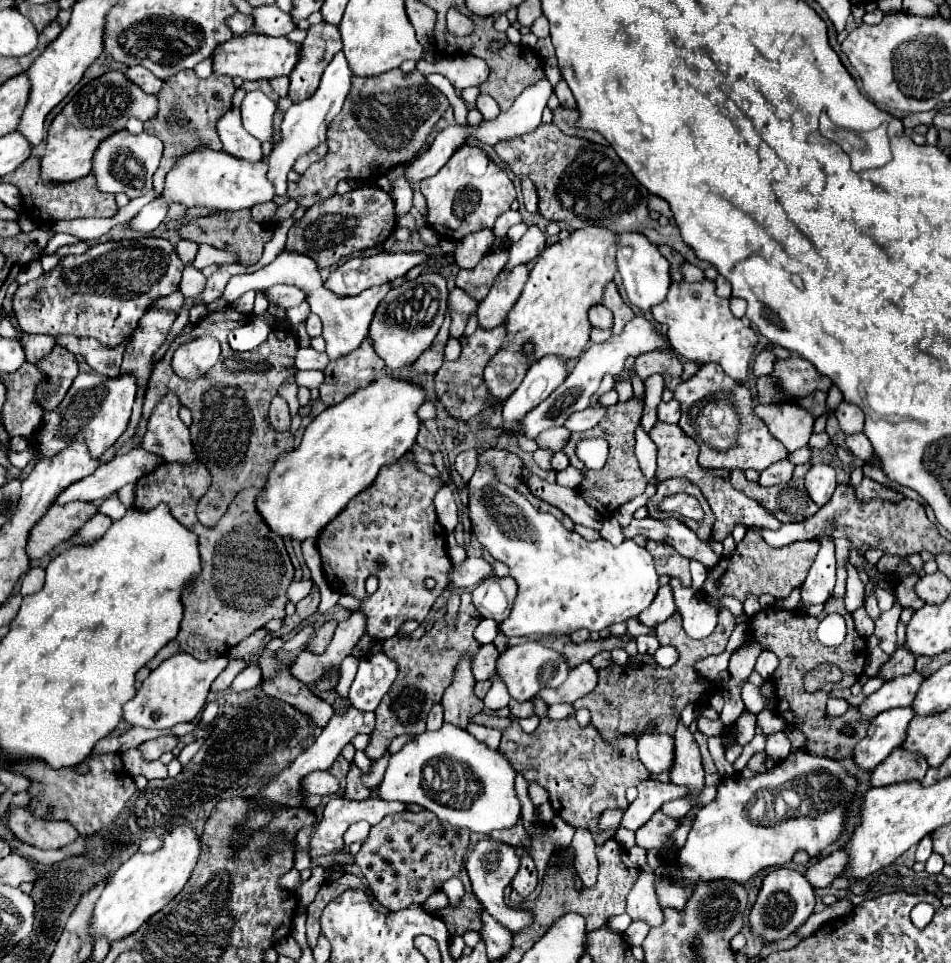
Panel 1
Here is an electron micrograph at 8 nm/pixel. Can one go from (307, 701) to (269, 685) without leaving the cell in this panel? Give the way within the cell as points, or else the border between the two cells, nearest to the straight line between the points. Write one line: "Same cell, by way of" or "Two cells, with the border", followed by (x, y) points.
Same cell, by way of (280, 694)

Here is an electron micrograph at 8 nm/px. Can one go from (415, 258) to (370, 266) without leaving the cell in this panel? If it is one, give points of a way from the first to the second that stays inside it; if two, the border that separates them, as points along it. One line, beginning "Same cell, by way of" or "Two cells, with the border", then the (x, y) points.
Same cell, by way of (393, 269)

